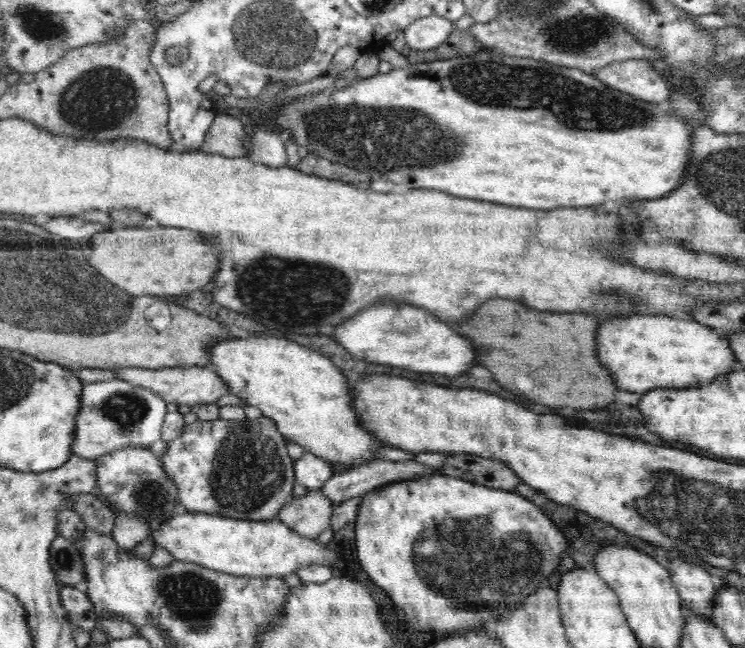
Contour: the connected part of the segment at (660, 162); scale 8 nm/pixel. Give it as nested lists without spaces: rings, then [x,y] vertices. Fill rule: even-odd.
[[[482,48],[477,50],[474,54],[471,55],[458,55],[457,57],[452,57],[447,60],[436,60],[428,63],[417,63],[409,64],[405,68],[393,68],[388,73],[378,73],[374,76],[365,78],[364,80],[352,83],[350,86],[345,86],[340,89],[328,89],[323,90],[314,94],[305,94],[298,96],[296,98],[290,98],[288,102],[284,102],[282,105],[282,112],[278,112],[279,115],[276,116],[276,120],[272,120],[272,126],[274,130],[276,128],[283,128],[286,132],[285,138],[294,138],[299,148],[301,154],[308,155],[318,155],[324,157],[334,163],[343,164],[350,168],[354,168],[358,171],[362,171],[374,181],[376,185],[381,183],[384,186],[392,187],[401,192],[408,192],[408,190],[422,189],[426,190],[442,190],[442,192],[450,192],[452,196],[468,196],[468,198],[478,198],[478,200],[488,200],[488,202],[506,204],[512,207],[524,207],[531,208],[536,210],[552,210],[554,208],[562,208],[562,206],[575,206],[576,208],[602,205],[607,204],[609,201],[626,203],[628,200],[650,200],[650,198],[662,198],[666,194],[670,194],[672,190],[676,190],[682,180],[684,180],[684,172],[690,164],[690,158],[692,158],[692,139],[690,139],[690,134],[692,134],[692,128],[685,124],[684,121],[676,118],[676,115],[670,115],[666,110],[658,110],[658,106],[654,106],[652,101],[648,102],[639,98],[636,98],[632,95],[626,94],[622,91],[614,90],[606,86],[602,81],[598,80],[596,75],[590,75],[578,68],[568,68],[562,67],[560,65],[554,66],[554,64],[546,64],[544,60],[530,60],[530,58],[520,58],[508,56],[504,53],[501,53],[498,50]]]

